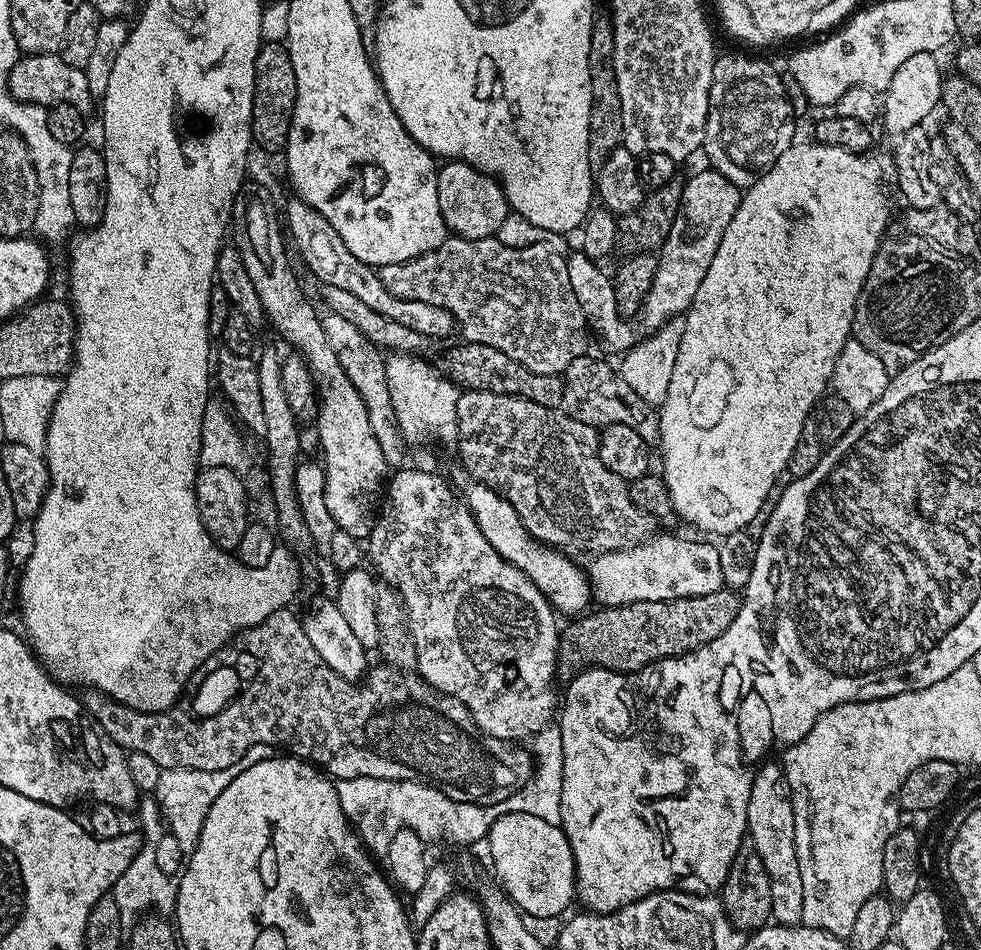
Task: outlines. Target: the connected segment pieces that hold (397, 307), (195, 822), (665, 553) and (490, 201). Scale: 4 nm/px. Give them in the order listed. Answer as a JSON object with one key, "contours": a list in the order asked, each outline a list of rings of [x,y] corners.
{"contours":[[[[348,252],[344,259],[335,263],[335,267],[315,270],[314,276],[316,279],[320,279],[322,283],[329,284],[329,289],[346,291],[354,298],[364,302],[371,310],[377,311],[378,314],[393,319],[394,322],[401,323],[402,326],[408,326],[410,330],[416,330],[429,338],[448,336],[452,332],[454,314],[449,308],[430,306],[430,302],[414,302],[413,300],[403,300],[397,296],[391,296],[387,290],[380,287],[380,279],[373,272],[373,269],[362,263],[358,258],[354,258],[354,254]]],[[[262,743],[252,746],[246,751],[243,758],[224,770],[167,768],[161,771],[156,798],[161,808],[161,815],[167,823],[168,821],[170,822],[169,833],[177,838],[178,846],[181,847],[185,858],[192,856],[197,848],[201,836],[201,827],[204,825],[204,820],[210,807],[215,803],[219,794],[244,770],[248,770],[251,766],[256,766],[258,762],[272,759],[275,754],[275,747],[268,743]]],[[[660,534],[657,540],[648,540],[645,544],[633,543],[631,546],[625,546],[614,552],[602,552],[595,557],[596,560],[596,577],[593,575],[590,580],[591,587],[594,589],[594,596],[596,592],[596,604],[600,606],[607,606],[613,608],[619,604],[629,604],[630,602],[638,602],[639,600],[666,600],[669,602],[675,602],[678,600],[685,600],[691,596],[704,597],[711,592],[716,592],[722,587],[721,581],[718,579],[722,574],[722,566],[718,563],[718,547],[713,544],[699,544],[696,540],[683,540],[680,536],[672,536],[676,534]]],[[[448,162],[437,171],[438,210],[442,210],[444,224],[453,237],[462,240],[487,240],[496,232],[510,215],[504,189],[493,177],[486,176],[469,164]]]]}

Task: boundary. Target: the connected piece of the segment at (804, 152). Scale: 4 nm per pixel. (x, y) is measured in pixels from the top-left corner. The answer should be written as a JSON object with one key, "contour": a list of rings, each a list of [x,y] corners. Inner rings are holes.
{"contour":[[[815,142],[793,143],[781,156],[775,157],[768,171],[741,195],[738,210],[730,226],[726,226],[726,234],[722,234],[722,242],[714,254],[714,262],[710,262],[710,270],[706,270],[706,278],[702,278],[702,286],[698,286],[698,294],[694,294],[692,305],[683,317],[684,328],[682,327],[680,332],[680,353],[678,362],[674,362],[674,378],[670,378],[666,402],[658,408],[658,449],[660,448],[661,454],[664,455],[662,475],[674,502],[677,517],[683,523],[685,520],[688,524],[697,524],[704,532],[713,532],[716,538],[726,537],[732,532],[745,531],[749,527],[748,523],[760,511],[765,511],[773,495],[772,487],[775,486],[776,479],[785,475],[790,454],[794,454],[800,437],[805,435],[804,423],[807,422],[808,415],[811,412],[813,415],[814,409],[829,391],[837,354],[845,341],[852,336],[858,294],[870,274],[870,266],[890,223],[888,196],[880,189],[880,180],[876,177],[875,170],[864,165],[864,159],[863,155],[847,152],[844,148]]]}

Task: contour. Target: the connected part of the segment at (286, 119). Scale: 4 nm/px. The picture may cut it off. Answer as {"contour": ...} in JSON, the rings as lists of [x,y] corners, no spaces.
{"contour":[[[280,42],[261,43],[252,103],[252,139],[257,149],[265,148],[268,152],[287,149],[295,105],[296,79],[287,47]]]}

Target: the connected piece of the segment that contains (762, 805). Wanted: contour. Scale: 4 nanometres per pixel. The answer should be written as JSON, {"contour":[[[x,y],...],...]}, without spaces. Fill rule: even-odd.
{"contour":[[[765,763],[757,771],[756,781],[752,784],[747,835],[758,850],[758,858],[762,858],[764,869],[770,878],[772,919],[780,924],[790,923],[796,926],[803,921],[804,911],[802,910],[802,874],[798,870],[798,854],[794,842],[792,798],[788,795],[783,767],[779,763],[767,764]]]}

